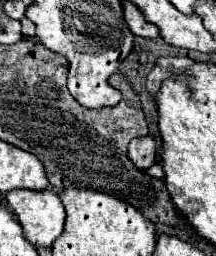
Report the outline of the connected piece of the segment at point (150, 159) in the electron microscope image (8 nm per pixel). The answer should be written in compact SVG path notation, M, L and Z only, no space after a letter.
M152 136L134 138L128 146L128 156L140 170L148 170L156 162L156 140Z

